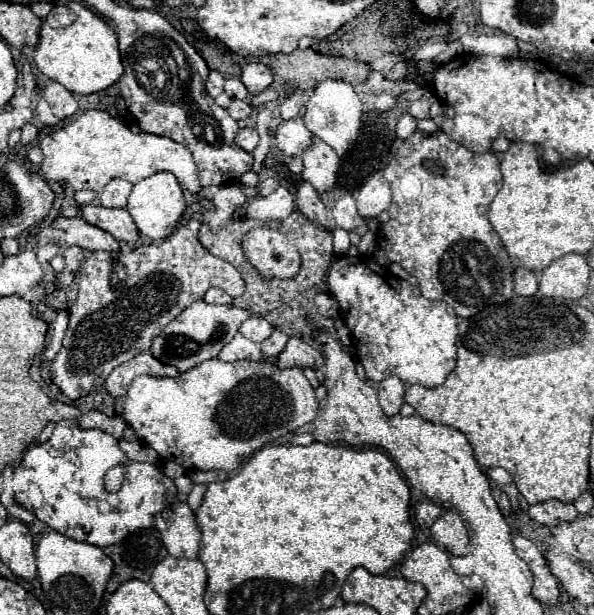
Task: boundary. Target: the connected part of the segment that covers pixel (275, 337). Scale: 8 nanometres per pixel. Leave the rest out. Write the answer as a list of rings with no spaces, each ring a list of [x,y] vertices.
[[[273,332],[267,340],[261,342],[261,352],[263,352],[267,358],[275,358],[275,356],[279,356],[279,352],[283,350],[285,342],[287,342],[287,336],[285,336],[285,334]]]

